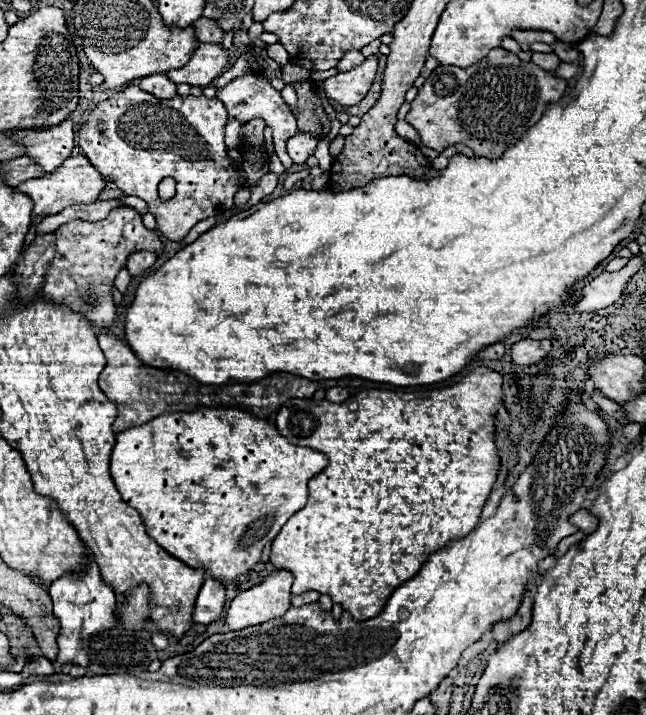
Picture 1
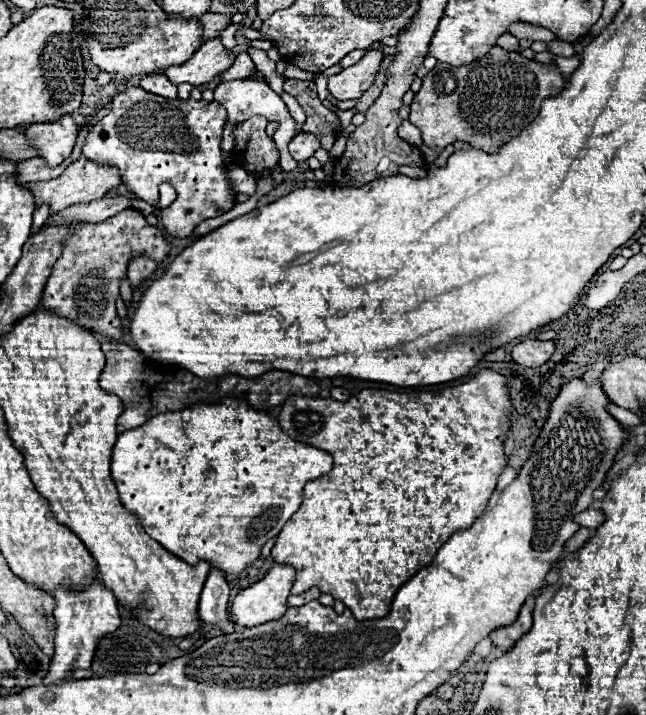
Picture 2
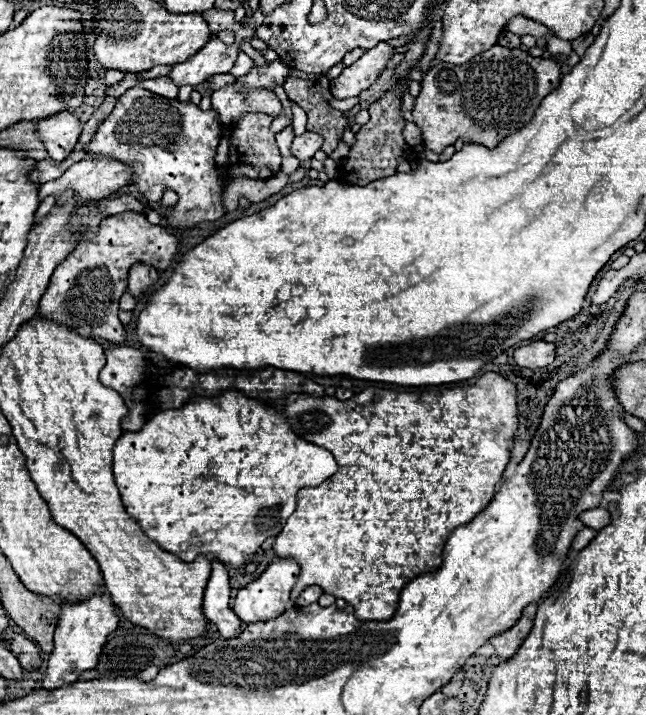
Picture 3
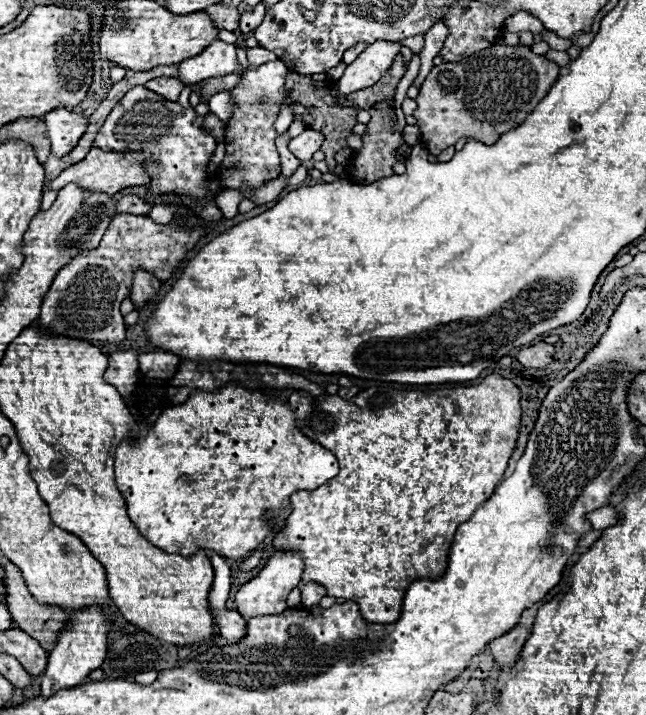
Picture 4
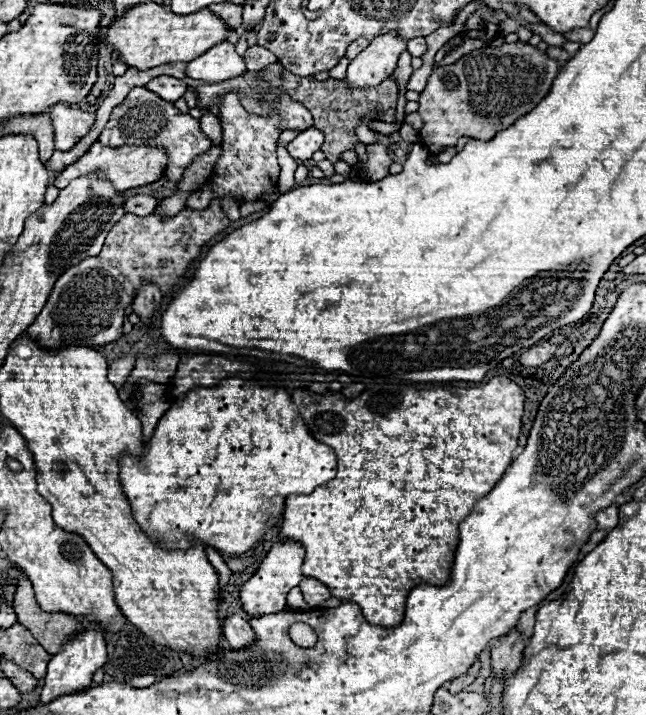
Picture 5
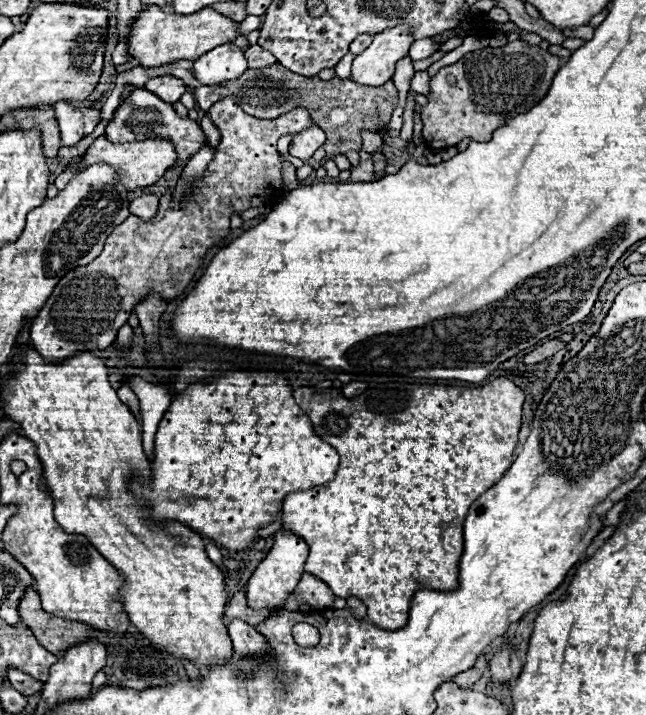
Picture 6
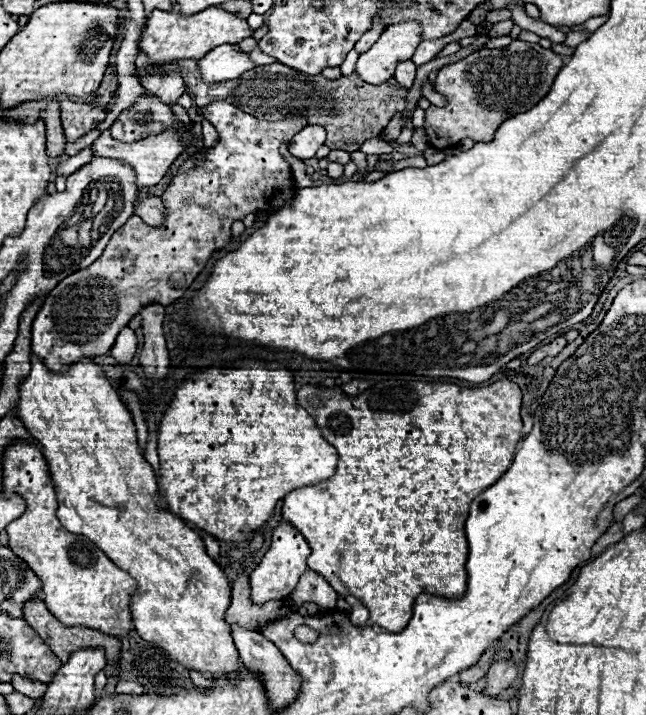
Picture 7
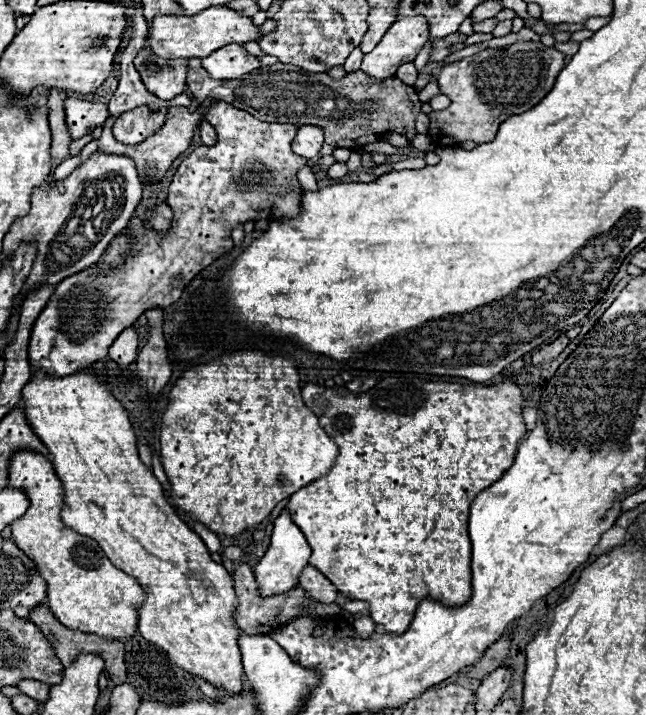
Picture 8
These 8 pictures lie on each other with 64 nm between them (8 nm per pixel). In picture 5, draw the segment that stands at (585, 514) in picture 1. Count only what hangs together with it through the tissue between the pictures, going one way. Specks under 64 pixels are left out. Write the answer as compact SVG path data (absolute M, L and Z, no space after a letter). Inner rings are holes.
M612 504L610 508L598 512L596 514L596 522L598 522L598 528L600 530L602 528L606 528L606 530L614 528L614 524L618 524L618 504Z

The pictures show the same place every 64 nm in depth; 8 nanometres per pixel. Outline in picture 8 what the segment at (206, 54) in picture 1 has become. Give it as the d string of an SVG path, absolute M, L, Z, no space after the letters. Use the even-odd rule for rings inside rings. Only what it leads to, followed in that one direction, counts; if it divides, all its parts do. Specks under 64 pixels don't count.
M228 44L228 46L212 52L208 58L204 58L202 66L210 72L212 78L236 80L238 76L244 76L244 74L260 68L262 64L256 56L248 54L240 44Z

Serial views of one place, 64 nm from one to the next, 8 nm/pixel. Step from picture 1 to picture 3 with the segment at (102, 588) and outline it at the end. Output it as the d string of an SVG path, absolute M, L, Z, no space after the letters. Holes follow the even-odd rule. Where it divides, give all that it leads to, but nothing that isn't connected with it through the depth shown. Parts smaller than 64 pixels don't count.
M98 594L78 604L64 602L60 622L54 634L54 650L48 658L48 670L44 672L44 678L42 678L42 688L50 690L50 688L68 686L76 682L82 672L96 668L102 648L106 644L106 638L116 628L118 628L118 616L114 612L114 606L108 594Z

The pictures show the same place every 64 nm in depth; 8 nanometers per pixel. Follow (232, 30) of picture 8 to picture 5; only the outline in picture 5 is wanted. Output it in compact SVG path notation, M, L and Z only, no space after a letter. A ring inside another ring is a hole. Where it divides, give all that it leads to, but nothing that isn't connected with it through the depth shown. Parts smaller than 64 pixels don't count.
M146 2L130 8L122 18L116 18L108 28L106 42L128 66L150 70L170 62L194 60L194 56L200 56L206 52L206 48L212 48L214 44L226 40L228 32L230 28L208 8L188 16L178 16L166 12L166 8L154 2Z

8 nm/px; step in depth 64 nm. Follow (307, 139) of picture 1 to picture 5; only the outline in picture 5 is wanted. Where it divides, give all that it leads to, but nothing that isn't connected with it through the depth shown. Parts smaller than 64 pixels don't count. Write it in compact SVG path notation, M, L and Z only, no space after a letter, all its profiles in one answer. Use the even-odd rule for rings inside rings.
M308 128L304 132L300 132L286 148L290 152L292 158L298 158L298 160L310 160L312 154L316 150L320 150L320 146L324 144L324 134L318 130L318 128Z

